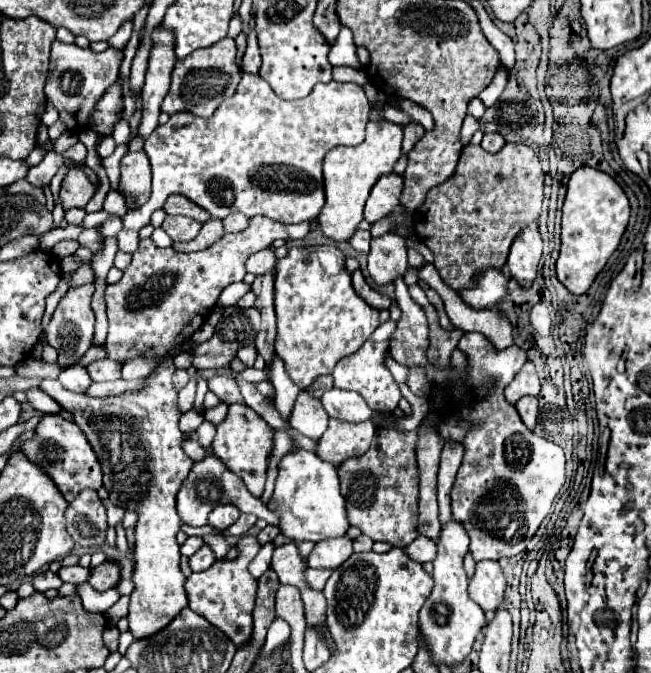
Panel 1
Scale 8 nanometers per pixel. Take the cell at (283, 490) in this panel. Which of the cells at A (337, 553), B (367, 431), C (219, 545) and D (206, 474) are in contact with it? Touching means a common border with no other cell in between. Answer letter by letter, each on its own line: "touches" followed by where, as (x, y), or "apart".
A: touches (330, 537)
B: touches (324, 460)
C: apart
D: touches (273, 514)

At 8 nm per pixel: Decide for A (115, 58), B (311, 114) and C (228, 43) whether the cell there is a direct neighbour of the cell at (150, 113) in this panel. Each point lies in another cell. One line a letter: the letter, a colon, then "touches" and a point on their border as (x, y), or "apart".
A: apart
B: touches (152, 130)
C: touches (169, 85)

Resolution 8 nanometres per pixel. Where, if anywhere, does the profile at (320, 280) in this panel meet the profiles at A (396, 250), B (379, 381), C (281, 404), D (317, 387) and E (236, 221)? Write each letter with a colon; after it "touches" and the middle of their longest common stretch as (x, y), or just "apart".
A: apart
B: touches (356, 350)
C: touches (287, 373)
D: touches (316, 378)
E: apart

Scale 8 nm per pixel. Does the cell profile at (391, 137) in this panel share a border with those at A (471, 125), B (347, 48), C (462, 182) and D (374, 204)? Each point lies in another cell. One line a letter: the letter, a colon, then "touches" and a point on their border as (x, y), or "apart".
A: apart
B: apart
C: apart
D: touches (370, 190)

